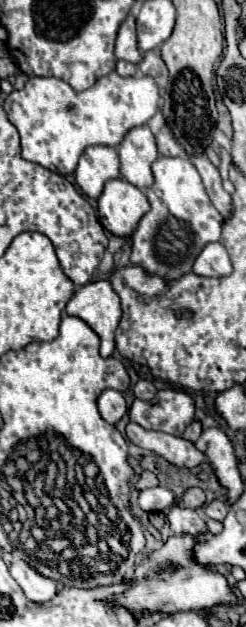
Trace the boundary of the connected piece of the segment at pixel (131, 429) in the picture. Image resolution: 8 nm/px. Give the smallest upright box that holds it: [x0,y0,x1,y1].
[126,422,204,468]

